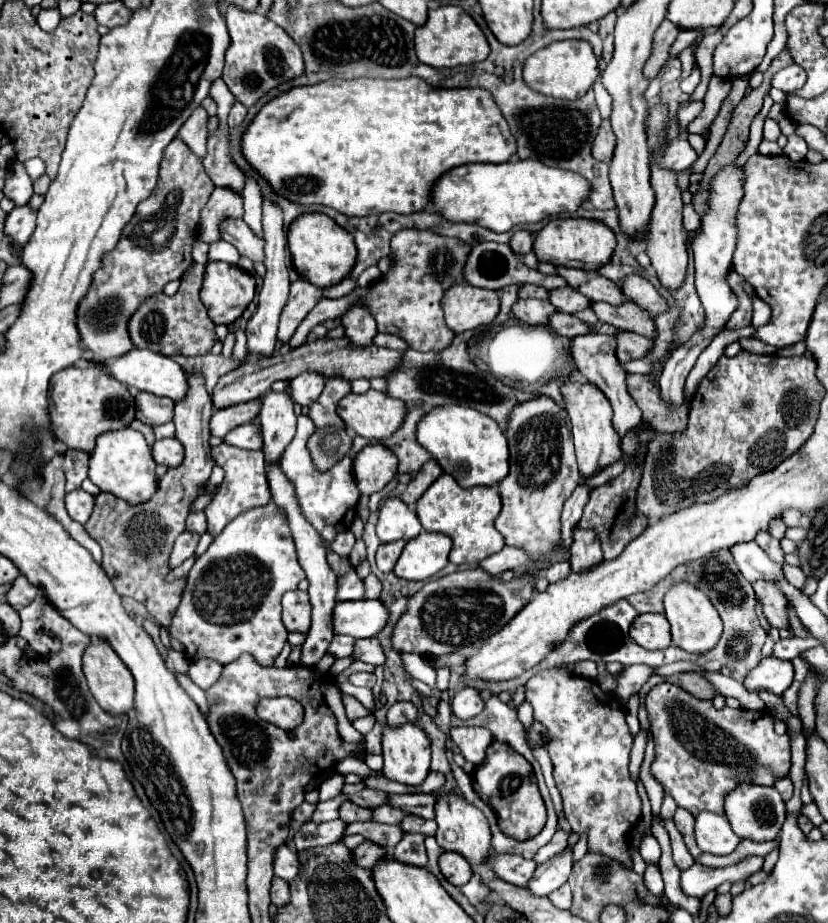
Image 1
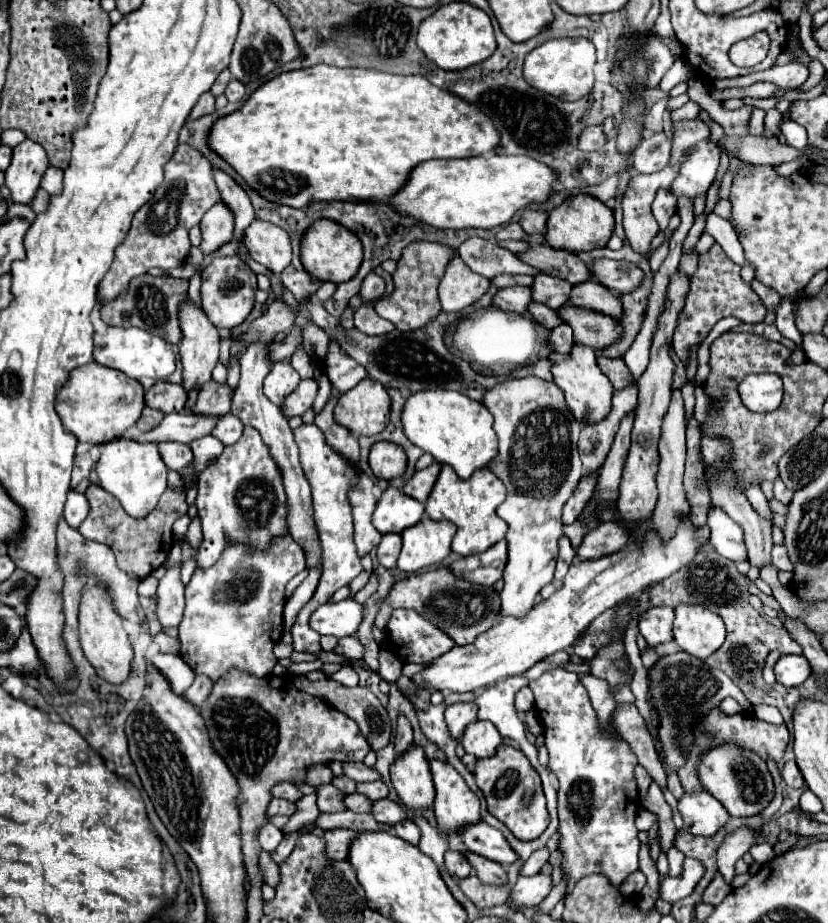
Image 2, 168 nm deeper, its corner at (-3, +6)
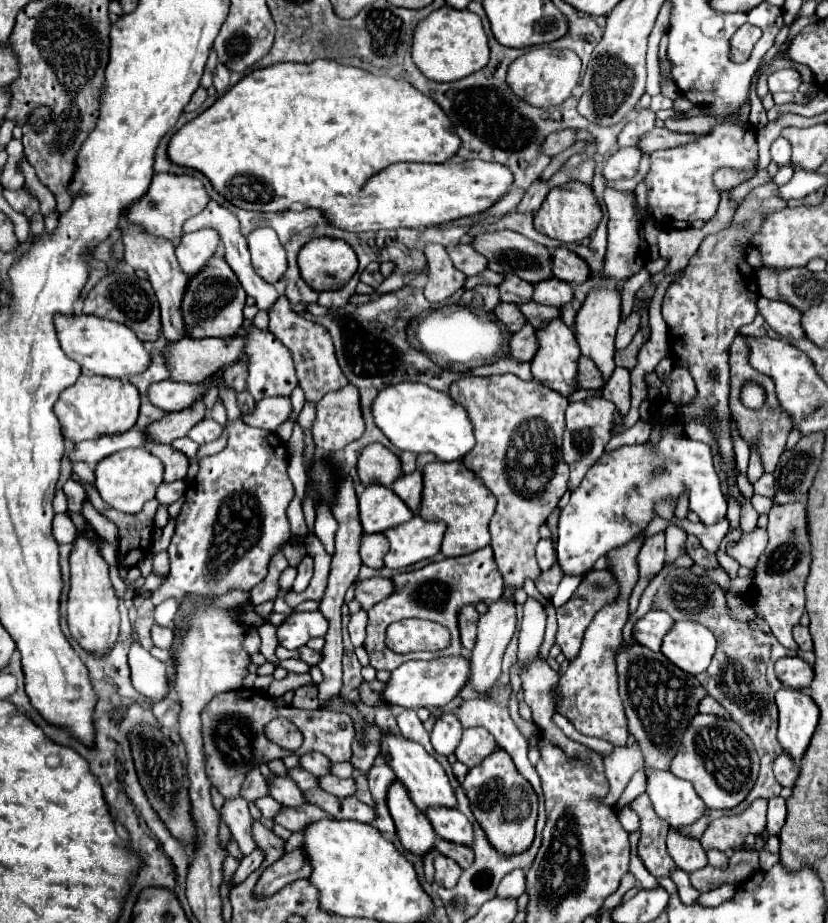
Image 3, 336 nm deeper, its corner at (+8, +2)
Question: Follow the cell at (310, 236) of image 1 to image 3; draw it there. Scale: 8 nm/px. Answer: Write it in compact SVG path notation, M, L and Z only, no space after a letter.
M318 236L300 250L298 266L304 282L312 290L324 292L342 288L358 270L358 260L346 242Z

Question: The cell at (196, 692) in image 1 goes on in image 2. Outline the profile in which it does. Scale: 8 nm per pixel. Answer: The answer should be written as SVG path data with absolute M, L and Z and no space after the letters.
M155 654L153 658L149 658L149 662L155 670L165 674L165 678L169 678L167 682L175 690L175 694L183 694L185 688L189 688L195 680L195 674L189 670L189 666L185 666L179 654Z

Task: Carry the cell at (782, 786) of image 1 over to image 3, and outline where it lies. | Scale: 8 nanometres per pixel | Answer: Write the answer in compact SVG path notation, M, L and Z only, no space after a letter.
M780 754L774 762L774 776L782 786L792 788L794 782L798 780L798 766L794 762L790 762L788 754Z

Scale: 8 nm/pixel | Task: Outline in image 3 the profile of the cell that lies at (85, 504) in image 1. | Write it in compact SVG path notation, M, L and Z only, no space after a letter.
M56 514L52 524L52 534L56 542L74 542L76 540L76 528L68 514Z

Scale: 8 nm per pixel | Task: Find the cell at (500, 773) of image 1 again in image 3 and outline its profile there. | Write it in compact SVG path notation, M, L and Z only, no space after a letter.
M502 748L494 750L482 764L470 768L462 786L468 794L474 818L484 828L492 846L502 854L518 854L530 848L534 840L538 796L532 784L518 774L512 758Z

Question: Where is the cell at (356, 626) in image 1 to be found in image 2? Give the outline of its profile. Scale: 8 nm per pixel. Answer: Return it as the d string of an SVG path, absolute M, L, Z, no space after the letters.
M347 598L335 604L327 602L319 606L311 614L309 626L319 634L331 634L331 636L343 638L343 636L351 636L359 628L361 620L363 620L361 604Z

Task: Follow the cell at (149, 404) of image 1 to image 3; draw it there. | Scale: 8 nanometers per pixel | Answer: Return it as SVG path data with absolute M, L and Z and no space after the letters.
M164 380L148 388L148 400L166 412L178 412L194 404L196 398L202 398L206 394L206 388L208 388L208 380L200 386Z

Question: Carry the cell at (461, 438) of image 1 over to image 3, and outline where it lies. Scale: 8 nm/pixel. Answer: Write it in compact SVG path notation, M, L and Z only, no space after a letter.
M402 382L386 386L374 404L374 422L388 436L388 440L400 448L414 454L434 454L442 462L462 460L474 448L474 426L466 410L450 398L446 392L428 388L426 384Z

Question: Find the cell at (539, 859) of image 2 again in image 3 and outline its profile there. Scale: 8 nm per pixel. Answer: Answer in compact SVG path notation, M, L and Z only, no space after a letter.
M512 870L510 874L506 874L506 878L502 878L500 886L498 886L498 896L502 898L518 898L526 888L526 874L524 870Z

